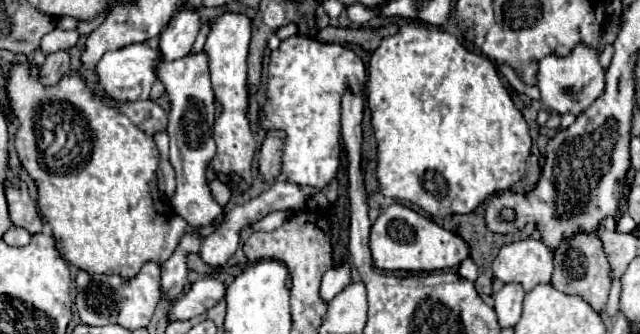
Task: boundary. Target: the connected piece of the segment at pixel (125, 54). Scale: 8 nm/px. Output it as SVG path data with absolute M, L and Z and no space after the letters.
M144 43L128 45L122 49L116 49L116 51L108 51L96 65L98 83L110 95L110 99L114 99L118 103L144 101L144 99L148 99L150 87L156 81L156 75L154 75L154 61L156 59L160 59L158 49L150 49Z

